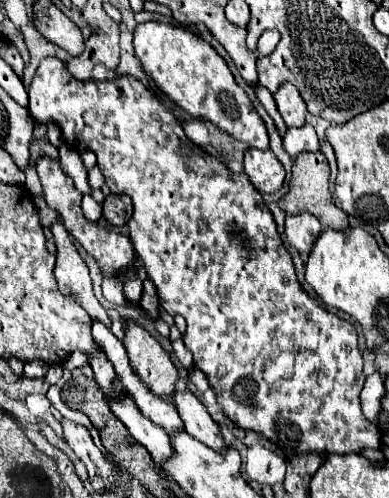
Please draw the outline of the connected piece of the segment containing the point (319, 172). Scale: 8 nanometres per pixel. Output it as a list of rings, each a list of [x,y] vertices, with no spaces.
[[[321,151],[317,153],[303,153],[295,159],[293,163],[293,177],[289,183],[289,193],[279,201],[279,207],[287,213],[287,215],[297,215],[303,211],[309,211],[311,215],[315,215],[319,219],[319,223],[323,227],[331,227],[335,231],[341,229],[349,229],[349,221],[347,215],[333,205],[331,201],[331,191],[329,191],[329,165],[327,159]]]

